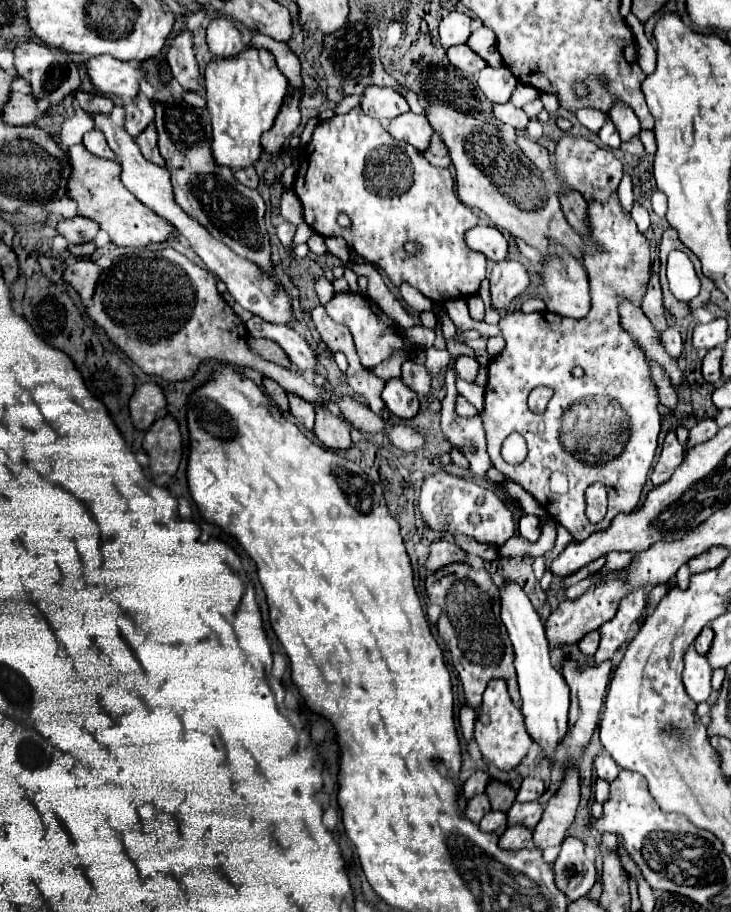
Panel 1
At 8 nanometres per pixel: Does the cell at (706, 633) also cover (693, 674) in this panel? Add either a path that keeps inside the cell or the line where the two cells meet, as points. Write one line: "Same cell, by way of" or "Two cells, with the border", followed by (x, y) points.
Two cells, with the border (694, 643), (695, 650), (700, 655), (706, 656)

